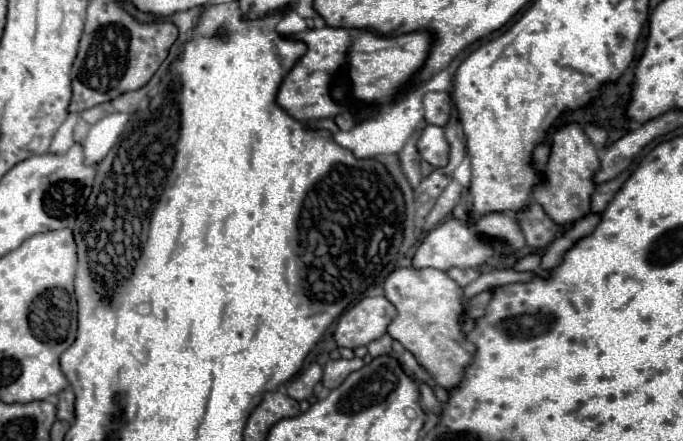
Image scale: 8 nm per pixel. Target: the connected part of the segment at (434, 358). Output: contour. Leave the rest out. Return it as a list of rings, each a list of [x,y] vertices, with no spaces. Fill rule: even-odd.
[[[396,269],[384,281],[384,297],[396,307],[398,315],[388,325],[388,335],[400,341],[416,361],[434,377],[434,381],[446,389],[456,387],[462,379],[464,367],[470,365],[476,347],[464,339],[460,329],[460,317],[464,305],[460,299],[460,287],[446,271],[440,269]]]

